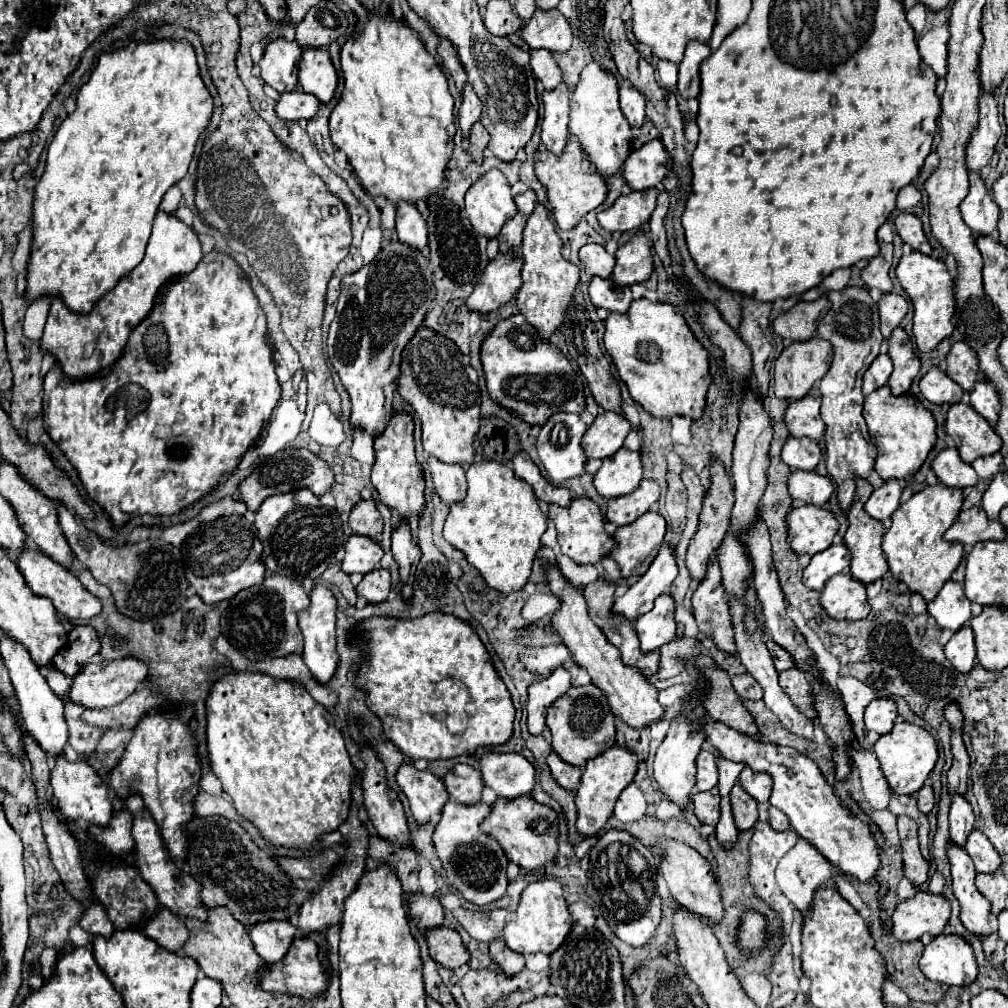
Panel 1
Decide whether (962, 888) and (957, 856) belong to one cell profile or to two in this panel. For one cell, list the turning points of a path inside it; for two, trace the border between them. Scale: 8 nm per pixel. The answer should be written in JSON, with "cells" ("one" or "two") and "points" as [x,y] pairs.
{"cells":"one","points":[[960,887],[964,881]]}

